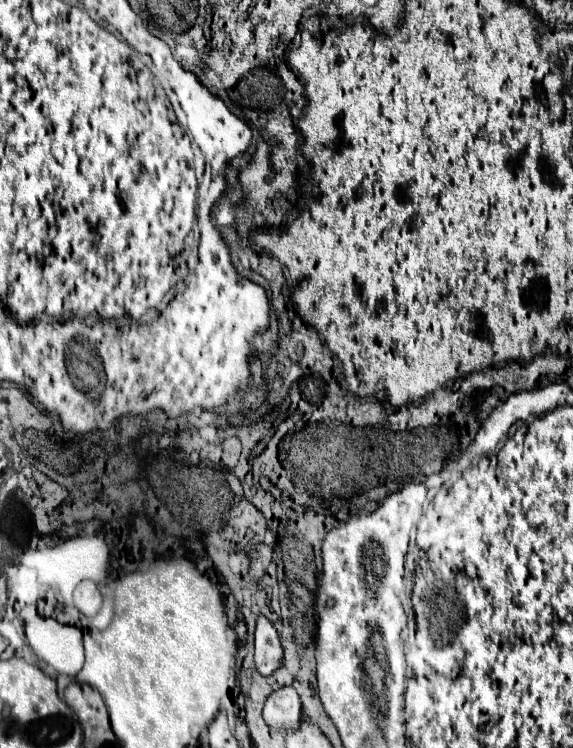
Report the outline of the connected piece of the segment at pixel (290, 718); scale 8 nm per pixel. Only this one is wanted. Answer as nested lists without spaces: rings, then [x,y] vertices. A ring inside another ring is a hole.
[[[284,686],[276,690],[264,706],[264,720],[270,726],[276,726],[284,732],[284,728],[294,728],[302,714],[300,698],[292,686]]]

